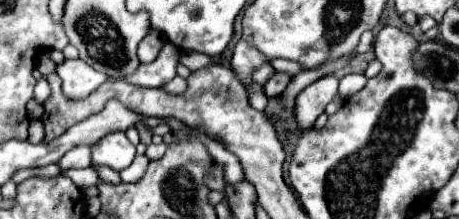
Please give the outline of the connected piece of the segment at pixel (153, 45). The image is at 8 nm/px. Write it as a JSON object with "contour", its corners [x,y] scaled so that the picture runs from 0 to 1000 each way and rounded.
{"contour":[[[329,128],[325,155],[320,155],[320,164],[307,183],[307,201],[303,201],[303,228],[298,228],[303,274],[307,274],[307,283],[333,283],[333,274],[342,265],[346,228],[355,219],[355,201],[359,201],[359,164],[355,164],[346,137]]]}

